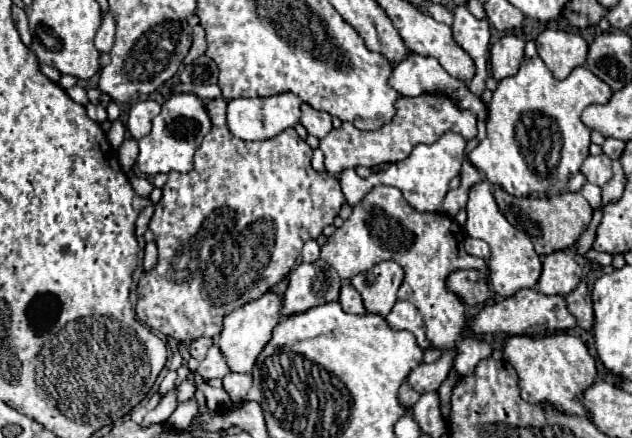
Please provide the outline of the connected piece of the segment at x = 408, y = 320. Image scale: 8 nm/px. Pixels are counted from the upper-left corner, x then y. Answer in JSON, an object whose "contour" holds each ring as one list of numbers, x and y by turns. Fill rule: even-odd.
{"contour":[[396,301,392,311,388,313,386,321,392,329,404,329,404,331,414,333,416,341,422,349,430,347,428,339,424,337,424,317,416,309,416,305,412,305,410,301]]}

